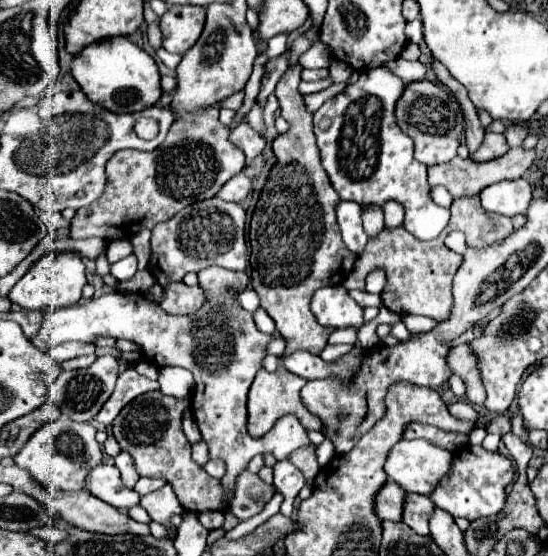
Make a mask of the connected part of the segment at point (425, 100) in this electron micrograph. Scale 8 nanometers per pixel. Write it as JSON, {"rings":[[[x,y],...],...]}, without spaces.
{"rings":[[[410,82],[406,84],[402,96],[396,102],[396,120],[404,134],[414,140],[414,158],[424,166],[436,166],[450,162],[464,138],[464,118],[462,108],[454,94],[438,82]]]}

